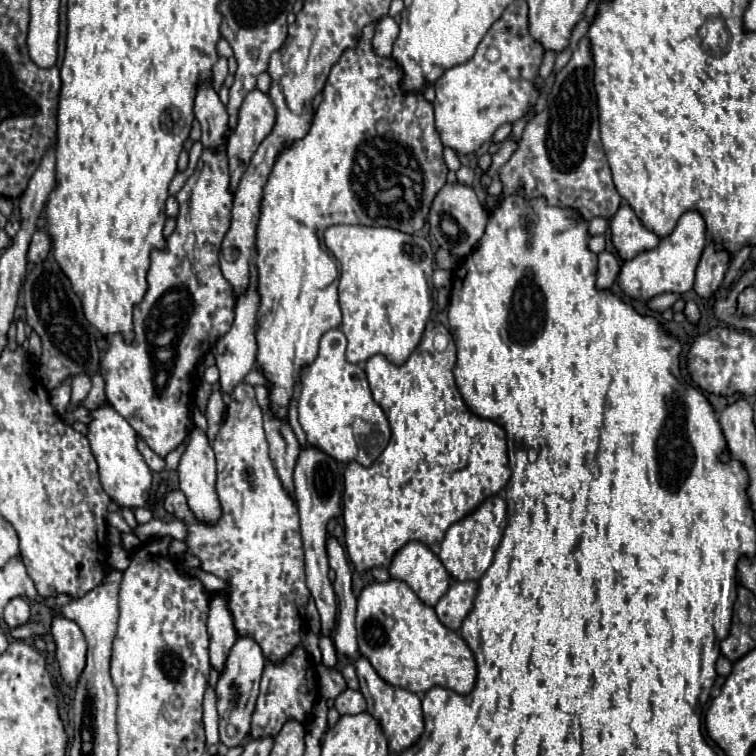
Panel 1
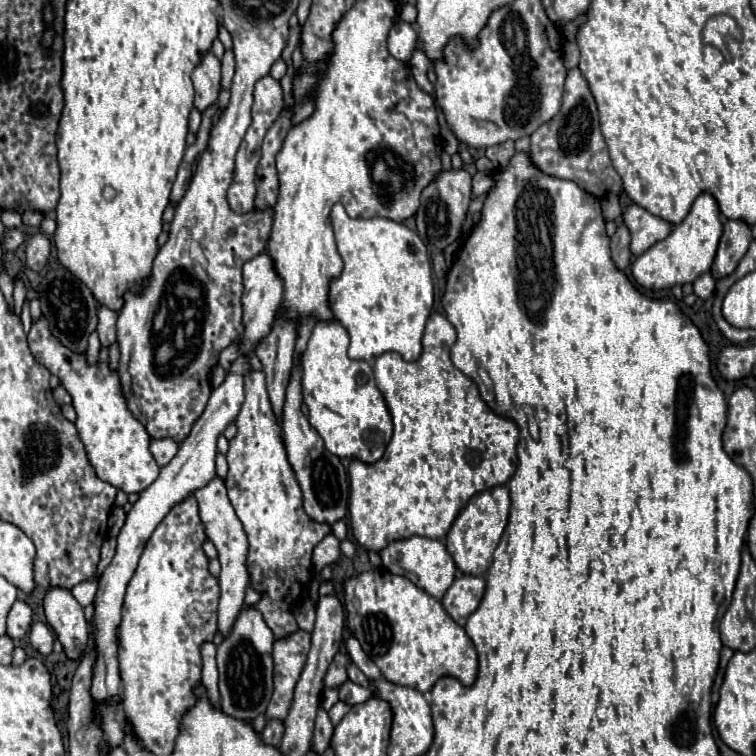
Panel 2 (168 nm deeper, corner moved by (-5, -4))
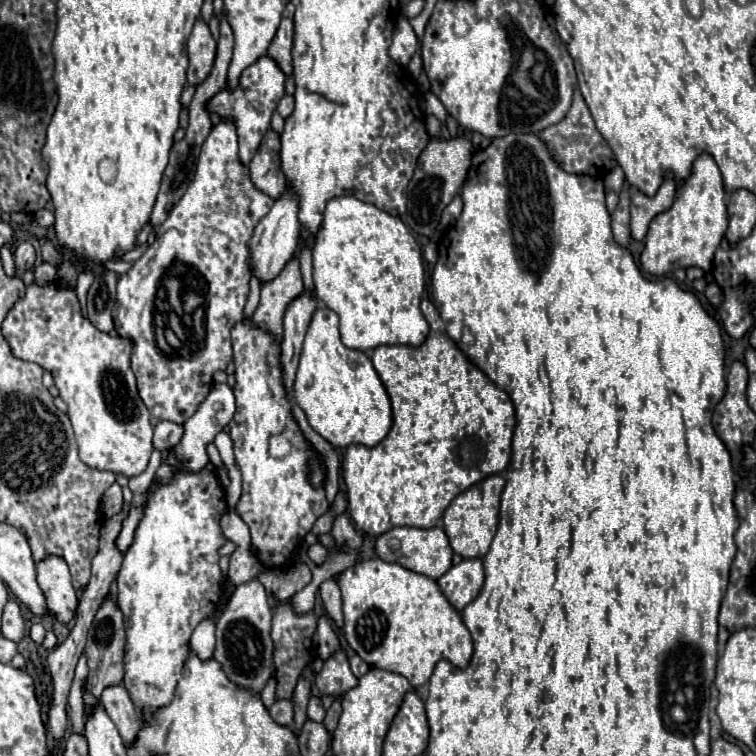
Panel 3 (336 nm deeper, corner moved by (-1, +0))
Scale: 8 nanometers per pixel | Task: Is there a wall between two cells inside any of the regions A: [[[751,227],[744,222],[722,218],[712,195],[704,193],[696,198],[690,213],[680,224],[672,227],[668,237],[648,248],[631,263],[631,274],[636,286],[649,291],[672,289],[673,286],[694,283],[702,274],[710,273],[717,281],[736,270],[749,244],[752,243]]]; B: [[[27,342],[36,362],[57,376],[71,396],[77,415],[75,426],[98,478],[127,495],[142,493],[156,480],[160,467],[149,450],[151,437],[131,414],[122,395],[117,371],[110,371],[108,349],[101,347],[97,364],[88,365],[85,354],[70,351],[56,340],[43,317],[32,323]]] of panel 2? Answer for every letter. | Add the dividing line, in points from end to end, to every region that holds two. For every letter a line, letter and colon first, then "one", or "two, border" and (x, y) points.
A: two, border (723, 220), (721, 233), (709, 271)
B: one

